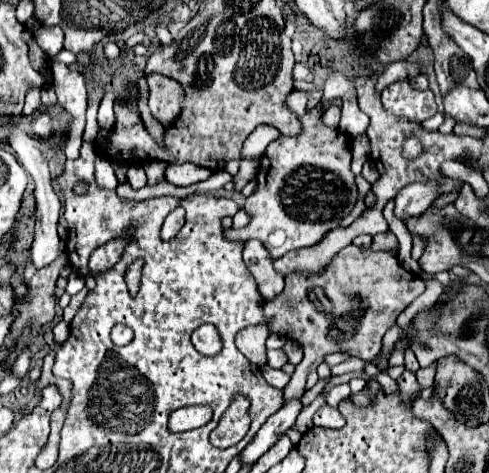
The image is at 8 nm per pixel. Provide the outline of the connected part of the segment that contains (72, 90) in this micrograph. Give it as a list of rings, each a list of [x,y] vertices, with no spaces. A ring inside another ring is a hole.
[[[54,64],[52,74],[54,74],[54,90],[58,94],[58,102],[74,116],[64,151],[68,160],[75,160],[79,157],[86,123],[84,76],[80,72],[70,72],[66,64]]]

